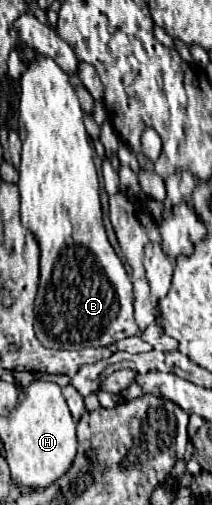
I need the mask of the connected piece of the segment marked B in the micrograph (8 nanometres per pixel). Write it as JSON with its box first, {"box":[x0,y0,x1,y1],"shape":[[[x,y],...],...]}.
{"box":[18,56,138,350],"shape":[[[38,56],[34,58],[34,62],[28,66],[28,70],[22,74],[20,78],[20,86],[22,86],[22,94],[20,94],[19,105],[19,121],[18,133],[22,138],[22,162],[18,168],[18,188],[20,188],[20,196],[22,196],[22,224],[28,226],[28,230],[34,234],[38,246],[40,246],[40,282],[38,282],[38,296],[34,302],[34,330],[36,330],[36,338],[42,342],[42,346],[52,348],[52,350],[82,350],[82,348],[110,348],[112,344],[116,344],[122,338],[128,336],[138,336],[138,326],[134,322],[134,308],[132,308],[132,282],[126,274],[124,264],[120,262],[120,258],[116,256],[114,248],[108,242],[106,236],[106,228],[102,222],[102,206],[100,206],[100,184],[98,184],[98,174],[96,174],[96,166],[92,160],[92,148],[90,148],[90,140],[88,140],[88,132],[84,128],[82,122],[82,108],[78,102],[78,96],[72,88],[72,84],[68,82],[68,74],[50,58]]]}

